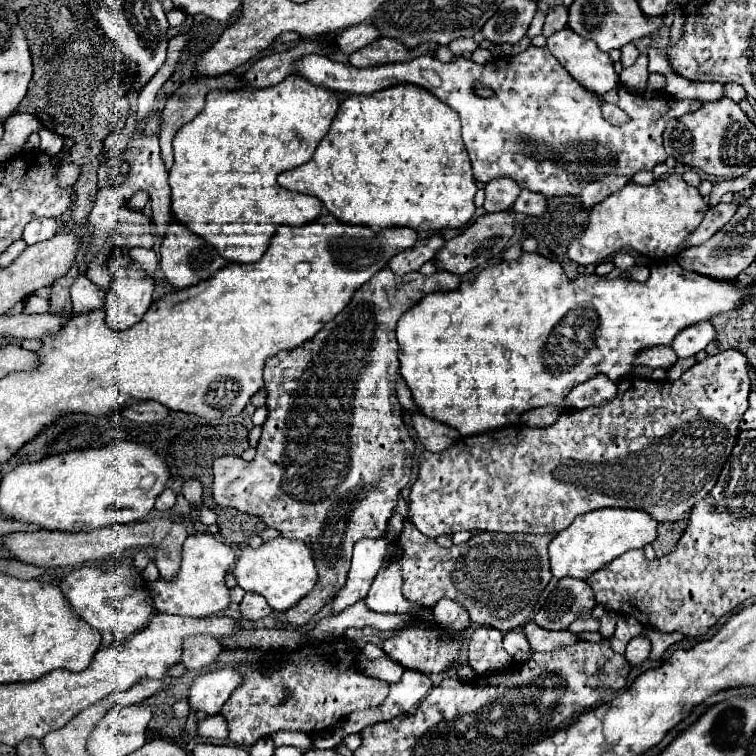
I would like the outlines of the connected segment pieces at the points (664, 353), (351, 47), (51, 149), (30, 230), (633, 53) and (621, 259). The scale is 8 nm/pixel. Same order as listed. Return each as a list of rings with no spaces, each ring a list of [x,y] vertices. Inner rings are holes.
[[[655,346],[651,350],[645,350],[637,356],[635,366],[649,366],[649,368],[663,368],[669,370],[677,362],[677,354],[671,346]]]
[[[361,22],[361,24],[341,32],[341,36],[337,38],[337,46],[345,54],[353,54],[355,50],[369,46],[369,42],[373,42],[375,38],[381,38],[381,32],[373,26],[373,22]]]
[[[45,128],[39,130],[39,136],[41,136],[41,146],[39,146],[39,150],[47,152],[47,154],[51,154],[51,156],[55,156],[55,154],[61,152],[61,148],[63,148],[63,138],[61,138],[61,136],[57,136],[57,134],[53,134],[53,132],[45,130]]]
[[[35,218],[33,222],[29,222],[25,226],[23,240],[25,240],[27,246],[33,246],[37,242],[49,240],[55,232],[57,232],[57,220],[53,220],[53,218]]]
[[[625,44],[623,48],[621,48],[621,64],[627,68],[627,66],[631,66],[635,60],[637,60],[637,56],[639,56],[639,50],[635,48],[635,44]]]
[[[617,252],[617,254],[613,256],[613,264],[615,264],[617,268],[621,268],[621,270],[629,270],[629,268],[635,264],[635,258],[633,258],[631,254],[627,254],[627,252]]]

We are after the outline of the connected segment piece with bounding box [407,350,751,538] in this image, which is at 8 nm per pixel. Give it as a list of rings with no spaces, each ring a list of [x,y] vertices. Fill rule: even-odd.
[[[725,350],[721,354],[715,356],[707,356],[705,360],[697,362],[695,366],[691,366],[677,382],[657,382],[657,380],[649,380],[649,378],[633,378],[633,376],[625,376],[623,380],[617,382],[617,398],[613,398],[611,402],[603,404],[603,406],[591,406],[585,410],[565,410],[559,420],[553,426],[547,428],[529,428],[529,426],[507,426],[507,428],[499,428],[499,430],[491,430],[491,432],[483,432],[483,434],[475,434],[475,436],[467,436],[467,438],[459,438],[453,446],[449,446],[443,452],[429,452],[425,450],[419,456],[419,466],[417,466],[417,480],[411,486],[409,492],[409,510],[407,510],[407,520],[415,524],[415,528],[419,532],[423,532],[429,538],[437,538],[441,534],[455,534],[459,530],[489,530],[489,532],[525,532],[525,534],[547,534],[547,532],[561,532],[565,530],[575,516],[587,514],[591,510],[599,510],[599,508],[635,508],[635,510],[643,510],[647,514],[651,514],[657,522],[665,522],[665,520],[681,520],[687,518],[693,510],[693,506],[703,500],[711,488],[717,482],[717,476],[721,472],[721,468],[725,466],[725,462],[729,460],[729,454],[735,446],[737,440],[737,424],[741,420],[741,416],[747,410],[749,404],[749,392],[751,392],[751,380],[747,376],[747,358],[739,352],[739,350]]]

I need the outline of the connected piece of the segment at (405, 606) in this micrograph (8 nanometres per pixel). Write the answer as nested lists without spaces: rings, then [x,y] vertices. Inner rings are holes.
[[[389,542],[383,568],[377,572],[377,578],[365,598],[365,606],[369,610],[387,612],[387,614],[417,614],[419,610],[423,610],[419,604],[405,600],[401,594],[399,558],[401,558],[401,550],[397,550],[397,544]]]

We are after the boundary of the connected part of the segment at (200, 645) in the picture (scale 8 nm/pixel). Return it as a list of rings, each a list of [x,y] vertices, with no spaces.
[[[189,638],[185,642],[185,654],[181,656],[181,662],[187,670],[201,670],[215,662],[215,658],[223,652],[223,646],[215,638]]]

